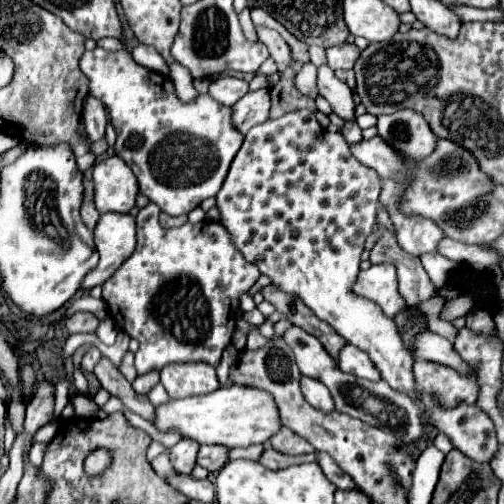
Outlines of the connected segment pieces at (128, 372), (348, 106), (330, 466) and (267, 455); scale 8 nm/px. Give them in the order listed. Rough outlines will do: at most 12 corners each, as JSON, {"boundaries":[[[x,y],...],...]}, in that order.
{"boundaries":[[[131,352],[123,356],[119,364],[121,372],[129,382],[135,380],[137,372],[133,366]],[[325,64],[317,88],[343,120],[355,120],[353,94]],[[317,452],[325,476],[343,490],[355,482],[327,456]],[[265,446],[259,462],[269,470],[315,462],[315,454],[287,456]]]}

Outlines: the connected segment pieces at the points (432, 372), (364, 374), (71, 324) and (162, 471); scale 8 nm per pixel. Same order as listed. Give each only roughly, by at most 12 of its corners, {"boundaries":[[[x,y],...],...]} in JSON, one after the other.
{"boundaries":[[[417,360],[413,374],[427,404],[431,394],[453,408],[477,402],[475,366],[469,374]],[[345,344],[337,366],[365,380],[379,380],[379,372],[359,348]],[[77,312],[65,326],[75,332],[97,332],[99,320],[89,312]],[[159,454],[151,466],[159,476],[177,474],[167,454]]]}

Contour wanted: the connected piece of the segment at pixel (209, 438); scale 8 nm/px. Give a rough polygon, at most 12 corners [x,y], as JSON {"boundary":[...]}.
{"boundary":[[223,386],[157,408],[155,426],[199,444],[265,444],[273,396]]}

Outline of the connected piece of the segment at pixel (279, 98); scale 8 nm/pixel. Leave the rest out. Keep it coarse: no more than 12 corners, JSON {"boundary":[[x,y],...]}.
{"boundary":[[293,68],[271,88],[269,118],[285,112],[313,110],[323,128],[329,118],[317,112],[315,100],[293,86]]}

